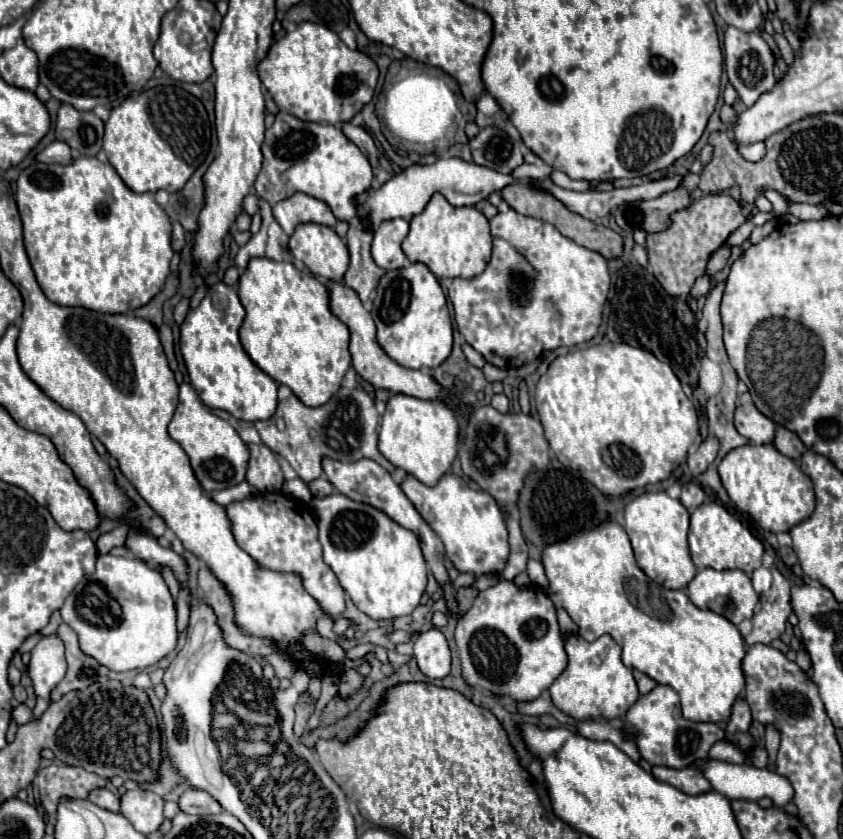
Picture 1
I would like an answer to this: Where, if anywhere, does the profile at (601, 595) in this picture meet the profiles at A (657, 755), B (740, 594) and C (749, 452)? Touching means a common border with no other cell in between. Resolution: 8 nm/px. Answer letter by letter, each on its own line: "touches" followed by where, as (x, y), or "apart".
A: touches (681, 709)
B: touches (708, 609)
C: apart

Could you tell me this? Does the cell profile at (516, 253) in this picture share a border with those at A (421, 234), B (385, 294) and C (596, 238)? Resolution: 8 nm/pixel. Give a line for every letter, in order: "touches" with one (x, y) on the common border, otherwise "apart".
A: touches (488, 260)
B: touches (454, 324)
C: touches (560, 232)

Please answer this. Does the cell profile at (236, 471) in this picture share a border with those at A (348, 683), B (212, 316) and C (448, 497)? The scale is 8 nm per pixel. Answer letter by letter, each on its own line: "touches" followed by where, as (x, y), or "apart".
A: apart
B: touches (199, 397)
C: apart

